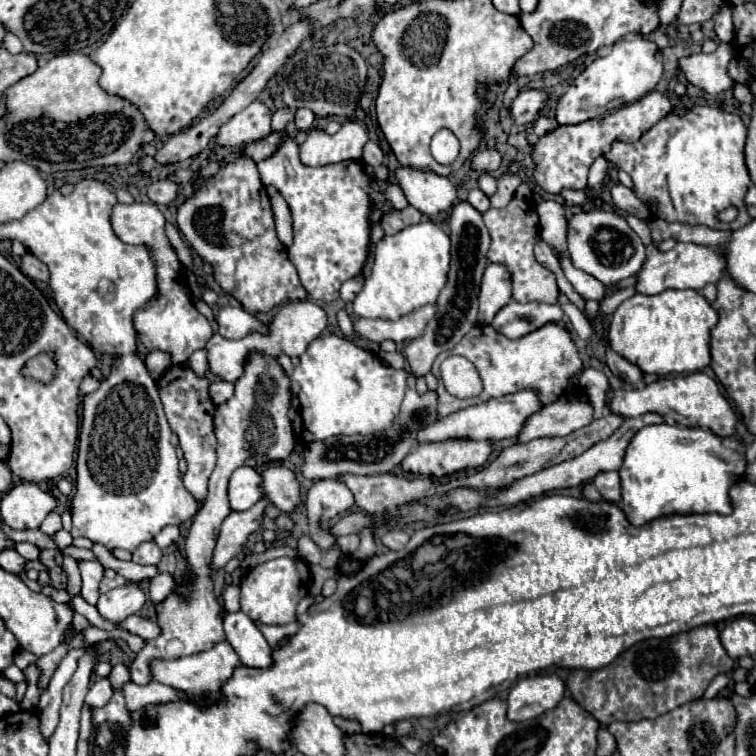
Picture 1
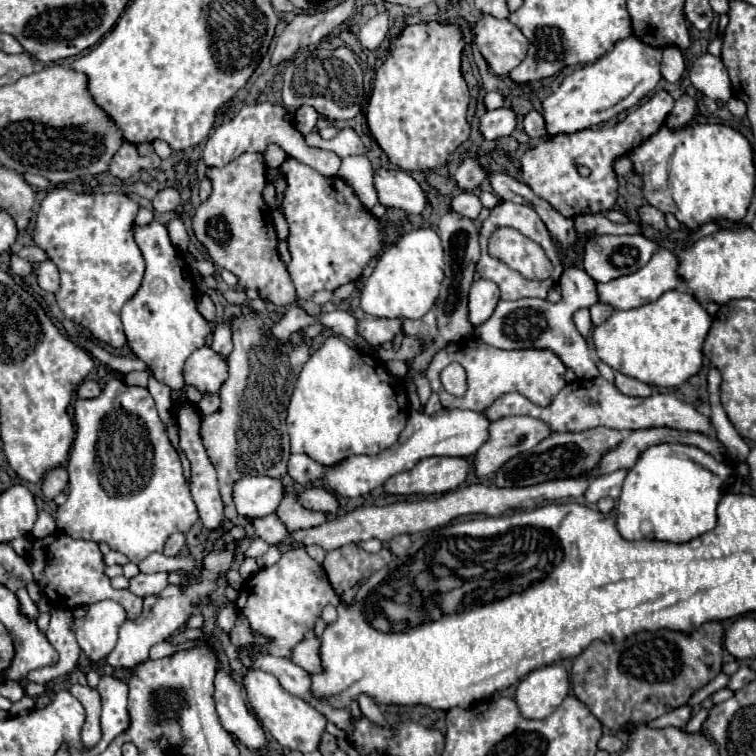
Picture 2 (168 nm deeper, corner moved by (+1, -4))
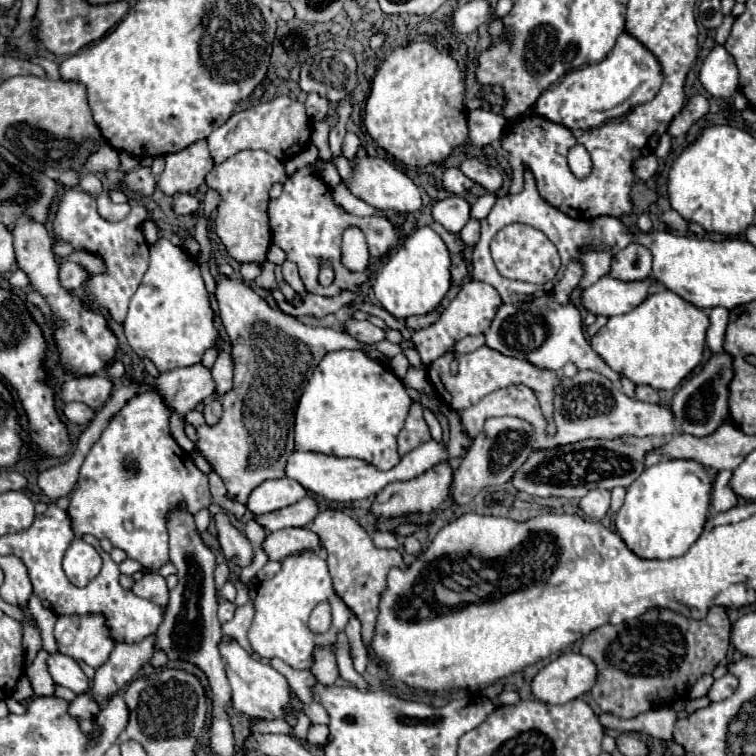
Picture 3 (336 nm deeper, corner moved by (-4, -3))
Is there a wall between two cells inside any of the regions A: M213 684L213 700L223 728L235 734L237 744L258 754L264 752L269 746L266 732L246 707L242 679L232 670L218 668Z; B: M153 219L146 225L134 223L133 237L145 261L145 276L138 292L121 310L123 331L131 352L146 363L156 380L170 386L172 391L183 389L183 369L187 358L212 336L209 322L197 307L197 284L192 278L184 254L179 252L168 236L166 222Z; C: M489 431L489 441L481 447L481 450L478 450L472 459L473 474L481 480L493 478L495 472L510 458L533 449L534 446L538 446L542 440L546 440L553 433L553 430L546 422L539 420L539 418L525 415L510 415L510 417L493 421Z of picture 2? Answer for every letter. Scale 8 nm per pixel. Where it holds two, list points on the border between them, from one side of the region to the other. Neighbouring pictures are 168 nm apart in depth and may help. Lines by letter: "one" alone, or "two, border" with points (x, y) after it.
A: one
B: one
C: one

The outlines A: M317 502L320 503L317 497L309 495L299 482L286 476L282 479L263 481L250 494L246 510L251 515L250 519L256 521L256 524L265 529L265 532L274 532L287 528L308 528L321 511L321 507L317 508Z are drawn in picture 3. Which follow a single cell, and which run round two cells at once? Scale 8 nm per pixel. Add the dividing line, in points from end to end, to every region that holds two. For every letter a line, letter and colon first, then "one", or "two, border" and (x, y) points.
A: two, border (309, 495), (282, 508), (251, 515)

